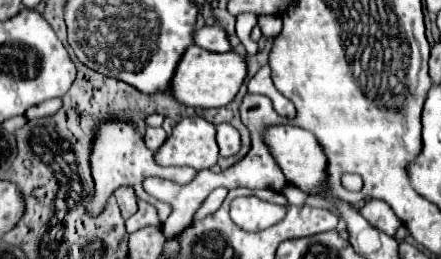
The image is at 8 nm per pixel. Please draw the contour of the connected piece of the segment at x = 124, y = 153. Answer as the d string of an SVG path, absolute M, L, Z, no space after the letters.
M111 121L111 123L105 123L105 125L99 127L97 137L95 137L95 143L93 143L91 169L93 169L93 179L95 179L95 199L93 199L93 201L89 203L89 207L87 207L91 215L97 215L97 213L103 209L107 197L109 197L117 187L121 187L121 185L131 185L131 187L135 189L135 193L137 193L139 199L151 203L151 205L157 209L161 221L165 221L165 219L169 217L171 207L165 207L165 203L161 203L161 201L157 201L155 197L147 195L147 193L143 191L141 181L143 181L145 177L149 177L149 175L155 175L155 177L171 179L171 181L175 181L175 183L179 183L179 185L185 185L185 183L193 181L195 175L197 175L197 171L195 171L193 167L159 167L159 165L153 161L153 151L149 151L149 149L145 147L139 131L137 131L131 123L117 123L117 121Z

